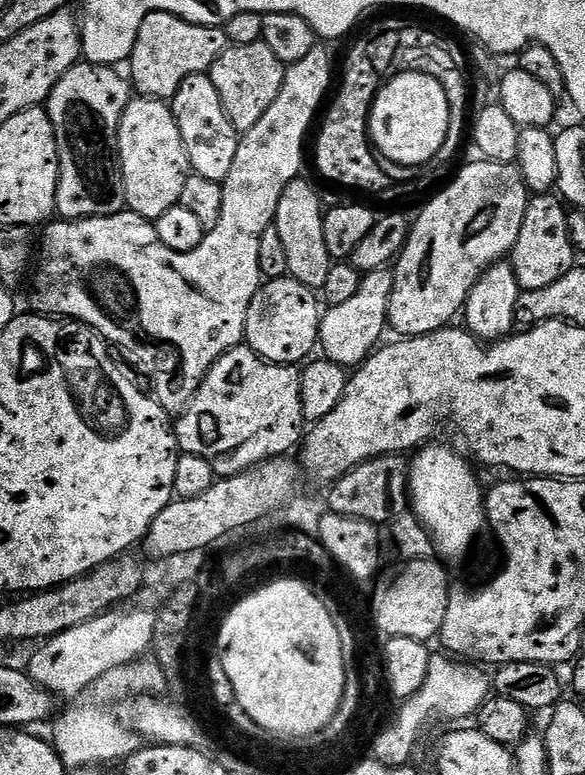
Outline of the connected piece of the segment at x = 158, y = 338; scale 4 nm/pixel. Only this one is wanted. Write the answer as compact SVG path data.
M324 46L310 50L302 62L287 65L282 90L278 98L274 98L274 106L262 114L258 126L240 137L238 154L234 154L234 166L230 166L230 174L222 182L222 218L218 218L218 226L205 232L204 241L194 250L175 252L162 246L155 223L131 210L85 220L53 219L43 229L44 237L38 240L38 259L31 277L31 311L53 318L75 320L94 329L101 340L109 345L117 344L128 355L129 362L136 364L137 370L152 383L151 395L164 407L169 417L179 416L192 401L205 374L216 365L218 358L225 356L231 348L241 347L245 343L246 314L262 283L258 242L275 221L278 202L286 186L301 175L304 139L308 136L312 115L321 111L333 84L332 60Z

